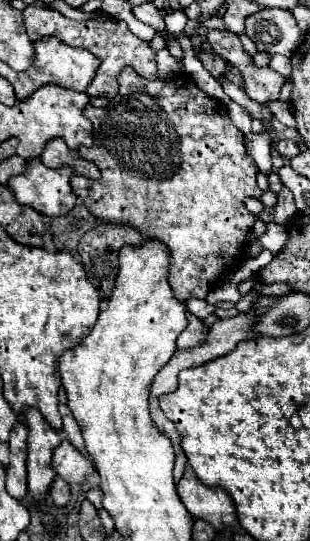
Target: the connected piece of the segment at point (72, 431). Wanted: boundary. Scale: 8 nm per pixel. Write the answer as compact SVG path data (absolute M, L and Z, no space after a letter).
M60 404L58 406L58 410L60 410L60 414L62 414L62 422L64 422L64 426L62 426L62 430L64 430L64 436L86 456L86 458L90 458L88 456L88 452L86 452L86 448L84 448L84 440L82 440L82 432L80 432L80 426L78 426L78 422L72 418L72 412L68 410L68 406L66 404Z

